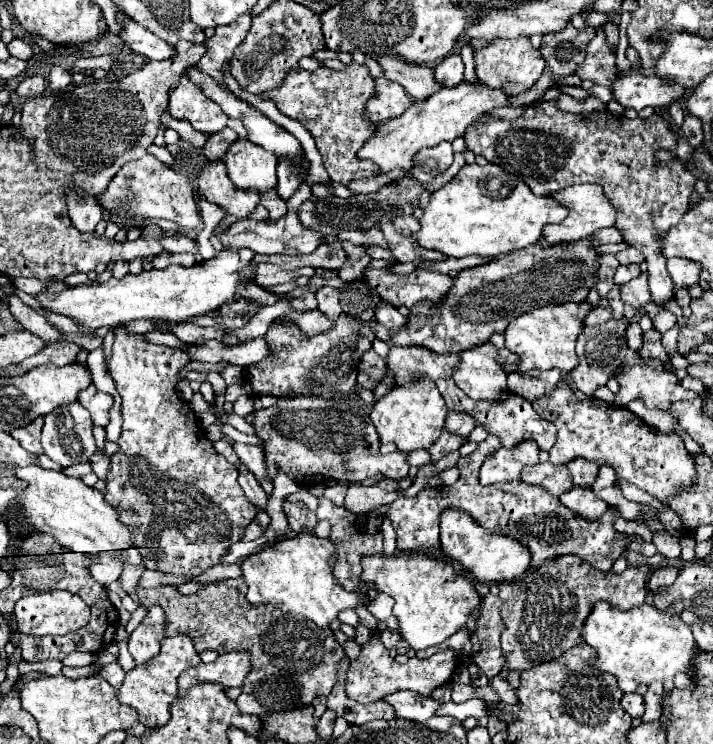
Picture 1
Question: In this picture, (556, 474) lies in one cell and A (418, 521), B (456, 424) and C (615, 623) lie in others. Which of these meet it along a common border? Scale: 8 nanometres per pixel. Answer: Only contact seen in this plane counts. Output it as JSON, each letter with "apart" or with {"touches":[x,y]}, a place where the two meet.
{"A":{"touches":[540,488]},"B":"apart","C":"apart"}

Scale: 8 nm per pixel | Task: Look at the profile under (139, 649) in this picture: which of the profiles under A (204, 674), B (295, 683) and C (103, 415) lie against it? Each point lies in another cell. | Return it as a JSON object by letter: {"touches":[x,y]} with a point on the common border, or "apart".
{"A":"apart","B":{"touches":[164,619]},"C":"apart"}

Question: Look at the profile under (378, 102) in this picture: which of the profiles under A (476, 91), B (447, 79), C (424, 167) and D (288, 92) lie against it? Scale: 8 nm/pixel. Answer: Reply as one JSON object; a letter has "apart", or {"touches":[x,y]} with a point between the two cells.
{"A":{"touches":[397,116]},"B":"apart","C":"apart","D":{"touches":[367,102]}}

